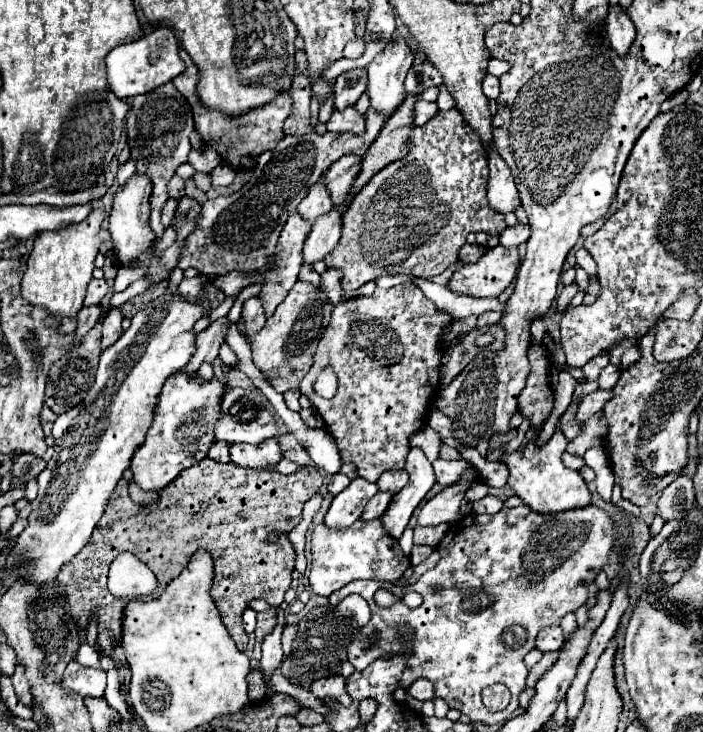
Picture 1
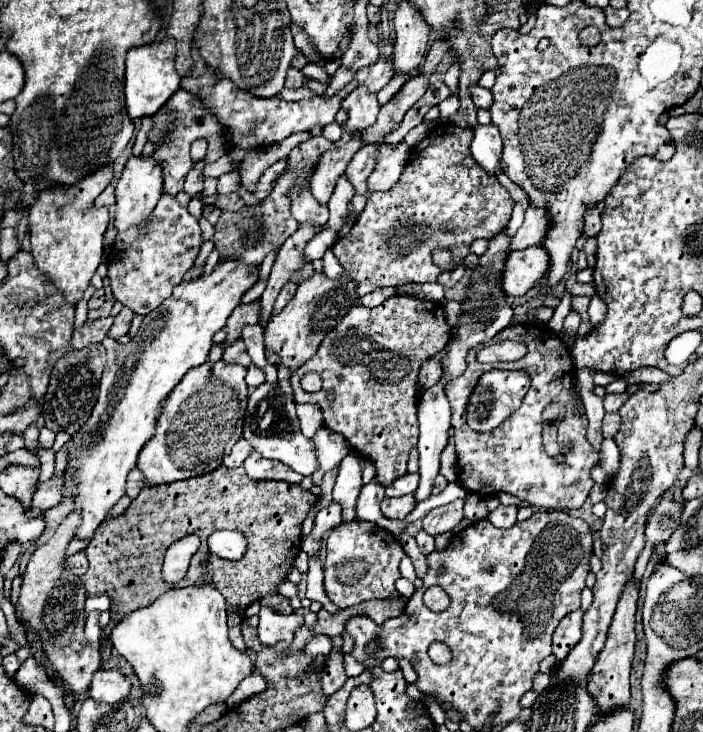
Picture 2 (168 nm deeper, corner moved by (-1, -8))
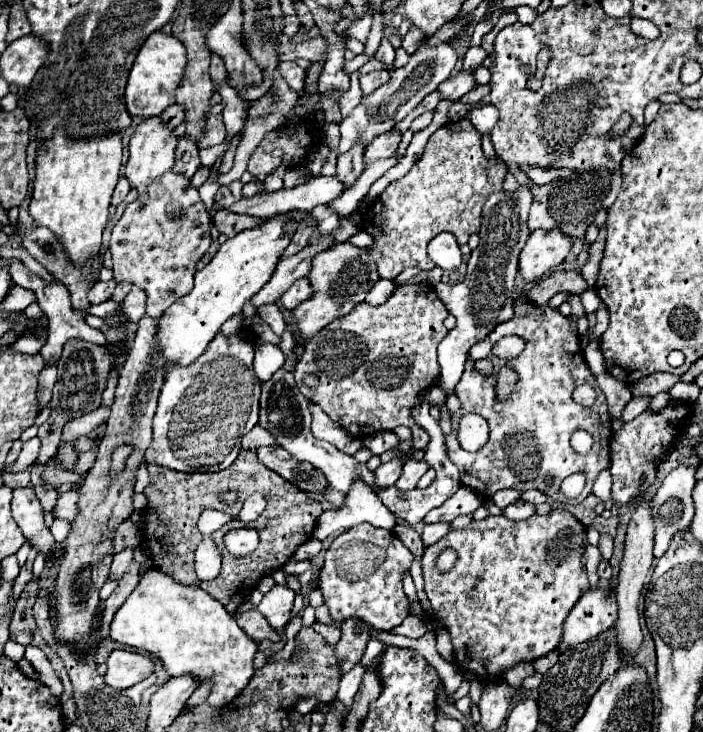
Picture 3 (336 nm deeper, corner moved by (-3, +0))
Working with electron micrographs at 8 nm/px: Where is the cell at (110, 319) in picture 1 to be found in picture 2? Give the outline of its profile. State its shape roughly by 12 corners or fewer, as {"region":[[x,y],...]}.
{"region":[[122,308],[114,318],[108,336],[118,340],[130,328],[132,312]]}

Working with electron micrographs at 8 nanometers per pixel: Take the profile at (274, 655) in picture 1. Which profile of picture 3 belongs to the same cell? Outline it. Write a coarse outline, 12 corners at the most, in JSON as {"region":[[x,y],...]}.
{"region":[[276,584],[256,606],[272,628],[290,620],[292,588]]}

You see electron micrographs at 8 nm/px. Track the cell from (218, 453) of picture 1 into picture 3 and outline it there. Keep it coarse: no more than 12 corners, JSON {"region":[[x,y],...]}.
{"region":[[254,426],[244,436],[242,448],[274,446],[274,436]]}

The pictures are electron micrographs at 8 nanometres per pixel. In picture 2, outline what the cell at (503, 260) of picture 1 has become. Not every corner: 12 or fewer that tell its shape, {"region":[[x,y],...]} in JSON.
{"region":[[542,246],[510,252],[502,292],[522,296],[546,272]]}

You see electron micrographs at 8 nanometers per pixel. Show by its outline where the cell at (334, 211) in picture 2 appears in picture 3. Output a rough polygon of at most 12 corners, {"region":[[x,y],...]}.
{"region":[[364,144],[340,154],[336,178],[352,186],[364,172]]}

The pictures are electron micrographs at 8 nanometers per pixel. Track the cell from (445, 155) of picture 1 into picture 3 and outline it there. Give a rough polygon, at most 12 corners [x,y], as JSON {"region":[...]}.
{"region":[[468,118],[430,136],[374,202],[380,278],[432,270],[428,242],[480,230],[506,162]]}

